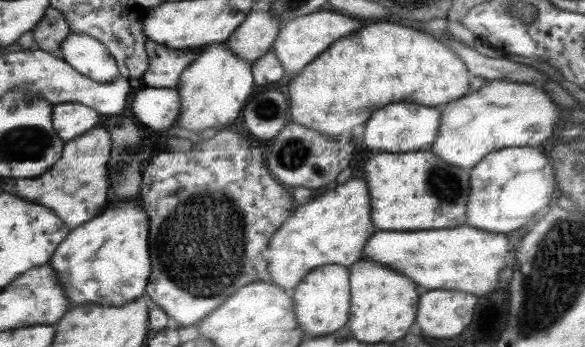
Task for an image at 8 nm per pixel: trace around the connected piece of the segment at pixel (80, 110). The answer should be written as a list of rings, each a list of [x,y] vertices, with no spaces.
[[[61,103],[54,107],[54,121],[62,139],[70,141],[88,133],[98,123],[100,115],[81,103]]]

